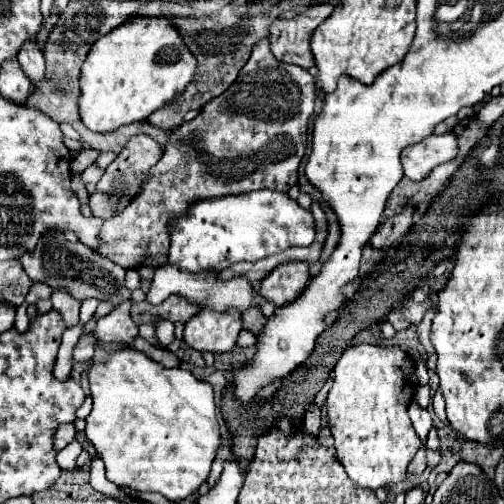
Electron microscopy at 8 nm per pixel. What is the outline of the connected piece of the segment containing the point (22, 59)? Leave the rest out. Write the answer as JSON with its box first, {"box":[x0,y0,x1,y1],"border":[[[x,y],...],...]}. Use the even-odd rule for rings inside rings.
{"box":[18,42,44,88],"border":[[[30,42],[30,46],[24,46],[20,50],[18,62],[20,62],[20,68],[24,70],[24,74],[30,78],[34,88],[44,82],[44,54],[40,52],[40,48],[34,42]]]}

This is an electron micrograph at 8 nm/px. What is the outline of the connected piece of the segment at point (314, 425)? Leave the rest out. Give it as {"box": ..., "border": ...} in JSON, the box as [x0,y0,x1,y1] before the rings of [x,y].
{"box":[302,402,320,436],"border":[[[314,402],[310,404],[310,408],[306,410],[306,414],[302,418],[302,424],[308,434],[316,436],[320,432],[320,406],[318,404],[314,404]]]}

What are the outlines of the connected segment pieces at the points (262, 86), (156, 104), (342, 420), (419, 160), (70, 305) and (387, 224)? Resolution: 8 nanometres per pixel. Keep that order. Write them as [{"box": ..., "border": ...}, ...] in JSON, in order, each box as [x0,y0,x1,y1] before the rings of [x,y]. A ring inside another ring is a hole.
[{"box":[100,38,318,268],"border":[[[262,38],[250,54],[250,60],[240,70],[234,84],[220,96],[206,102],[198,116],[190,122],[180,124],[168,136],[164,156],[156,166],[150,168],[146,180],[140,184],[140,192],[130,200],[126,210],[104,220],[100,238],[100,254],[108,256],[122,268],[138,266],[162,266],[168,258],[170,248],[170,222],[182,218],[190,208],[202,198],[222,198],[230,194],[244,194],[260,188],[270,188],[274,192],[288,192],[298,182],[298,166],[306,152],[308,122],[314,112],[314,102],[318,96],[316,78],[294,64],[278,62],[270,50],[270,38]]]},{"box":[80,16,196,132],"border":[[[134,16],[128,22],[116,26],[106,36],[98,38],[82,64],[80,74],[80,118],[94,132],[112,132],[122,124],[136,120],[146,120],[154,110],[176,100],[184,88],[192,82],[196,74],[196,58],[184,44],[182,34],[174,30],[168,18],[164,16]]]},{"box":[328,346,422,490],"border":[[[350,346],[332,370],[334,384],[328,392],[328,418],[336,442],[336,456],[348,478],[362,488],[376,490],[404,478],[422,440],[408,418],[408,404],[418,380],[408,368],[408,354],[398,346]]]},{"box":[402,130,458,182],"border":[[[452,130],[442,136],[432,134],[420,140],[418,144],[412,144],[406,150],[402,150],[404,176],[414,182],[420,182],[434,166],[450,162],[456,156],[458,156],[458,138]]]},{"box":[52,290,80,326],"border":[[[54,290],[52,294],[52,306],[54,310],[62,312],[66,326],[76,326],[78,324],[78,314],[80,314],[80,300],[76,300],[70,292],[66,290]]]},{"box":[370,206,416,248],"border":[[[406,206],[400,214],[394,214],[394,216],[386,218],[384,224],[380,224],[378,230],[374,232],[374,236],[370,240],[372,246],[374,248],[392,248],[392,246],[396,246],[400,242],[400,238],[412,226],[414,214],[416,214],[416,208]]]}]

